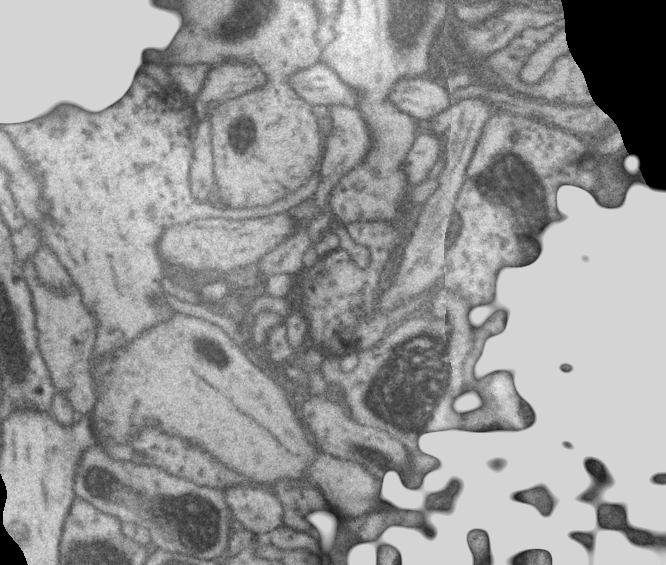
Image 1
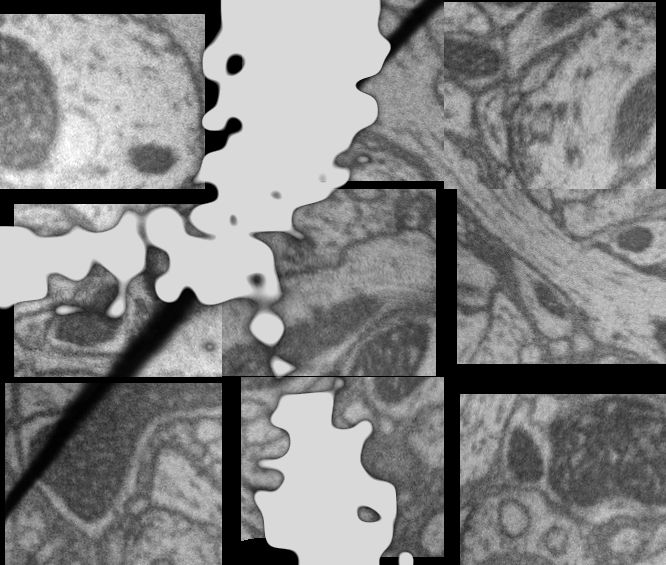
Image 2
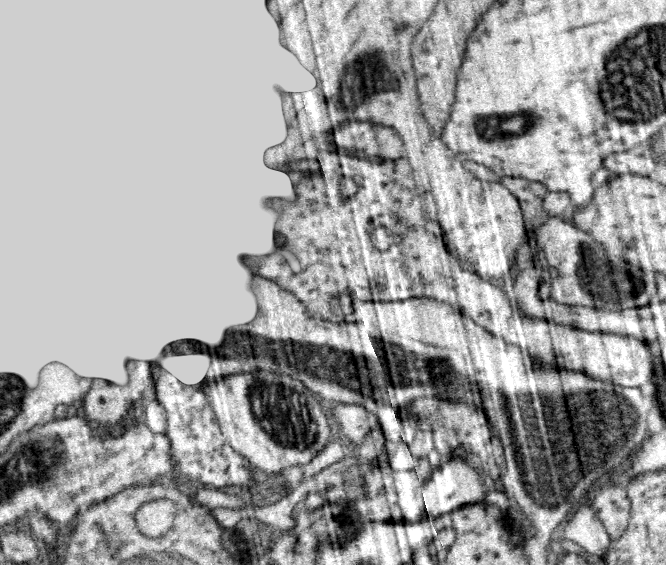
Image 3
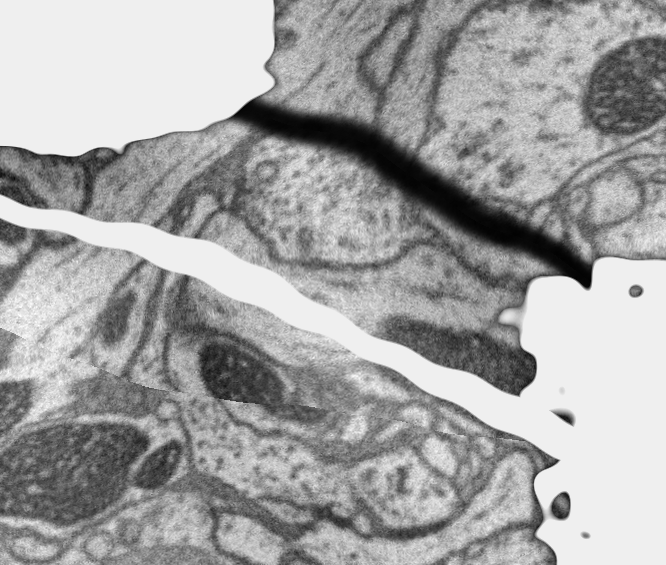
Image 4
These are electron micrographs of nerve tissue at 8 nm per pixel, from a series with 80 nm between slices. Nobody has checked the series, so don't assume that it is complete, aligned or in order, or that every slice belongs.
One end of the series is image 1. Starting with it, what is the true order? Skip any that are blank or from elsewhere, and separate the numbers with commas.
1, 4, 2, 3

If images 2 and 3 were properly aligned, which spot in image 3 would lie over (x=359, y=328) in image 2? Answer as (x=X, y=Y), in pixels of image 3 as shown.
(x=300, y=370)

